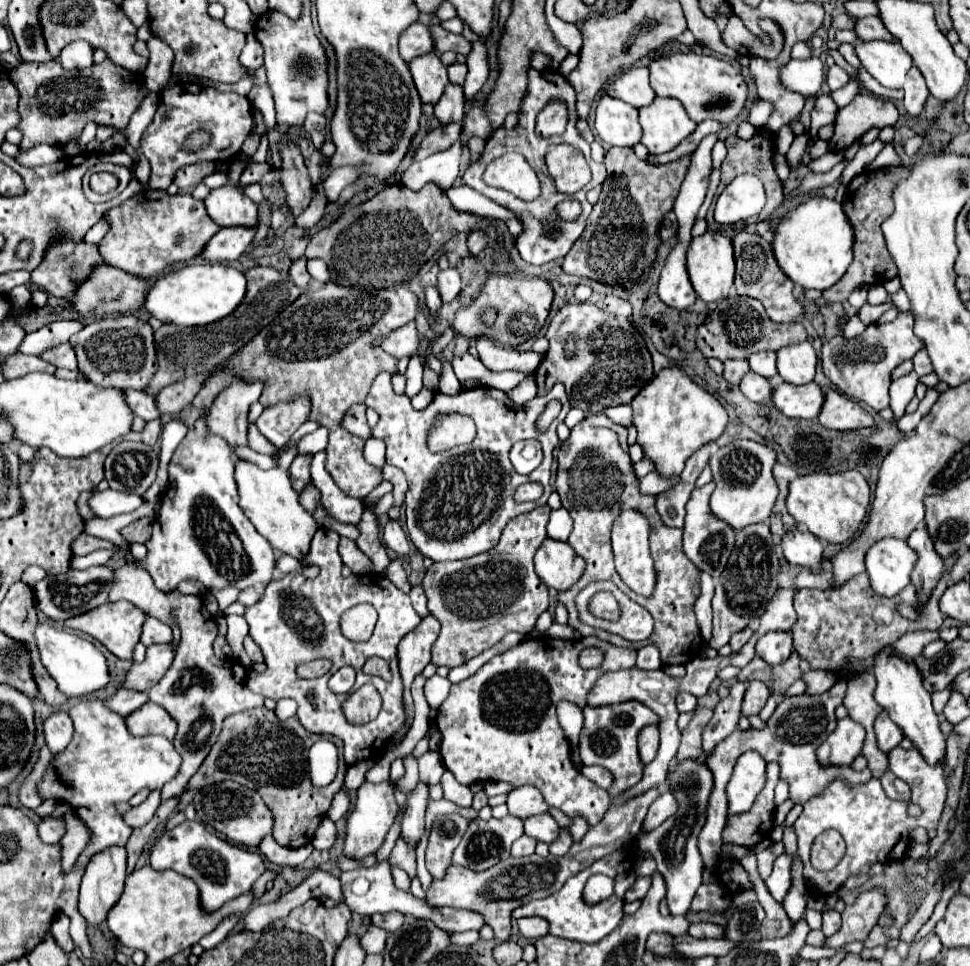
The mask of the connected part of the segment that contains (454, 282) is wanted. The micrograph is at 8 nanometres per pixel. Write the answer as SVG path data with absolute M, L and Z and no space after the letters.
M450 269L438 273L438 279L440 279L440 297L442 297L442 303L448 303L452 301L460 291L462 291L462 281L460 281L460 275L458 271L456 273L450 273Z

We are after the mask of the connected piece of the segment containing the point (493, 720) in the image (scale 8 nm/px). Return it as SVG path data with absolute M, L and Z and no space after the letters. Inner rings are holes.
M546 637L544 643L538 641L538 639L526 639L526 641L522 641L520 645L508 649L506 653L496 655L494 659L490 659L488 663L484 663L472 677L460 681L460 683L456 683L456 685L452 685L448 699L446 699L446 701L440 705L440 709L438 709L436 725L438 725L438 729L440 729L442 737L444 737L442 743L440 743L440 755L442 755L442 761L444 761L446 769L452 771L454 777L456 777L462 785L474 785L474 783L484 783L484 781L506 781L506 783L512 783L514 787L520 787L520 785L534 785L534 787L538 787L538 789L542 791L544 799L546 799L552 807L564 811L564 813L566 813L568 817L572 817L572 819L580 815L580 817L584 817L584 819L588 821L590 827L594 827L594 825L604 817L604 813L608 811L608 807L610 807L610 797L608 797L608 791L606 791L606 789L600 789L600 787L596 787L594 783L590 783L590 781L572 765L568 741L566 741L564 731L560 729L558 719L556 719L556 703L562 701L562 699L568 699L568 701L572 701L572 703L584 707L584 705L586 705L586 695L588 695L588 691L594 687L594 683L596 683L598 677L602 677L602 675L606 675L606 673L622 671L622 669L632 669L632 667L636 667L636 651L626 651L626 649L608 645L606 641L600 641L600 639L596 639L596 637L586 637L586 639L582 639L582 641L566 641L566 639L548 639L548 637ZM586 647L598 647L598 649L604 653L604 661L602 661L598 667L590 667L590 669L580 667L578 657L580 657L582 649L586 649Z

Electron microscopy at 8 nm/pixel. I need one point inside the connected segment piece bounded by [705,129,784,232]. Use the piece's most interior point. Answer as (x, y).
(756, 156)

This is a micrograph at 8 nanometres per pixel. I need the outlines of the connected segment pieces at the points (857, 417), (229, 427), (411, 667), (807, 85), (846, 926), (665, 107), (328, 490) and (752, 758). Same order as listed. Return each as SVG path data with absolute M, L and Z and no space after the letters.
M824 389L826 391L826 403L822 405L822 411L818 415L818 421L826 429L860 429L860 427L872 427L874 419L852 399L840 395L836 389Z
M234 377L228 387L224 387L208 413L208 429L224 437L232 447L246 445L246 429L248 429L248 409L250 403L258 401L264 383L254 381L246 383L246 379Z
M428 615L428 617L422 619L422 623L418 627L414 627L398 643L400 673L402 673L402 679L404 679L404 685L406 685L406 691L404 691L404 703L406 703L406 711L408 711L406 725L412 723L412 715L414 715L412 697L410 697L410 683L430 663L430 649L432 649L434 641L438 639L438 633L440 633L438 619Z
M810 57L806 61L790 59L780 67L780 83L788 91L800 93L804 99L816 97L824 83L824 63L818 57Z
M880 887L860 893L852 905L846 905L846 909L842 911L840 931L834 933L832 937L826 937L824 947L838 949L852 941L864 941L886 905L888 905L888 897Z
M656 97L650 107L638 109L638 115L642 127L640 143L646 145L652 155L674 149L696 129L696 123L690 121L682 103L670 97Z
M326 451L316 453L310 471L312 471L312 483L322 493L322 505L324 505L326 515L330 519L336 519L346 525L358 523L360 515L362 515L362 503L354 497L344 495L338 489L338 485L330 477L330 473L324 469L324 461L326 461Z
M754 751L744 753L736 765L734 773L728 781L726 793L728 793L728 813L744 813L752 807L756 795L762 791L766 783L766 763L762 757Z

